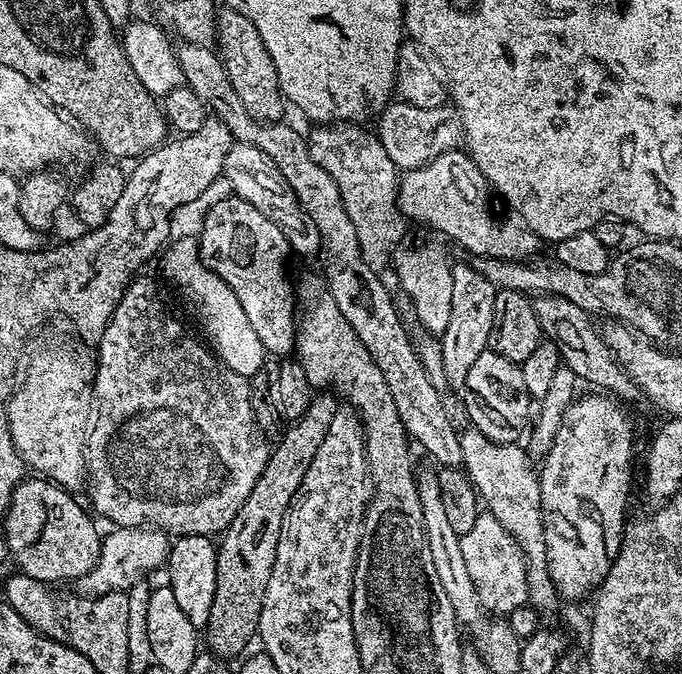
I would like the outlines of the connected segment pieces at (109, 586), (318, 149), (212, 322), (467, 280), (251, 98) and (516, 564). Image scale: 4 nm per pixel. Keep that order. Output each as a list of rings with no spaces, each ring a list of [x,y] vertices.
[[[113,527],[112,533],[105,535],[100,542],[98,562],[86,574],[74,582],[75,595],[81,598],[105,596],[111,592],[127,592],[134,582],[145,579],[155,568],[163,569],[168,562],[170,536],[157,527],[137,528]]]
[[[356,122],[340,123],[344,124],[314,129],[308,149],[314,162],[338,182],[346,214],[350,214],[350,222],[354,222],[354,230],[358,230],[362,258],[370,270],[384,274],[387,268],[389,271],[390,257],[397,251],[396,243],[403,238],[406,225],[406,217],[398,203],[398,165],[390,154],[386,154],[386,146],[382,146],[375,131],[368,129],[367,132]]]
[[[180,238],[173,239],[163,249],[159,257],[159,267],[164,271],[164,276],[176,288],[184,291],[186,299],[192,303],[200,324],[204,327],[203,335],[210,345],[213,353],[220,357],[221,364],[238,374],[252,378],[264,364],[266,353],[258,334],[254,334],[254,326],[250,326],[250,318],[246,318],[246,310],[242,310],[242,302],[234,298],[234,290],[218,278],[200,261],[200,245],[194,239],[191,244],[184,244]]]
[[[452,264],[454,298],[450,298],[450,322],[439,337],[444,379],[449,385],[463,385],[470,374],[470,366],[483,352],[489,351],[490,325],[494,323],[494,302],[497,289],[480,273],[479,267],[468,264]]]
[[[228,8],[218,16],[218,55],[224,62],[224,69],[234,86],[234,94],[242,98],[242,106],[261,124],[278,124],[285,119],[286,101],[280,89],[278,74],[254,22],[243,10]]]
[[[490,514],[483,515],[477,515],[470,530],[460,537],[462,559],[466,562],[466,571],[474,582],[474,590],[478,590],[478,598],[483,607],[489,613],[492,611],[492,614],[511,614],[516,608],[528,604],[524,556],[515,538],[500,525],[498,518]]]

